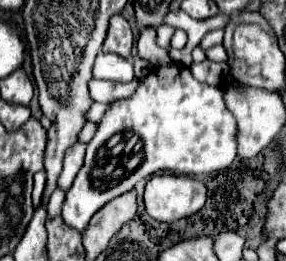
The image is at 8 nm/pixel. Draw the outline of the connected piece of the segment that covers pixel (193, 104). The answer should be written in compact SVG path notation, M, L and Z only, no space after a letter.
M170 64L150 70L144 78L138 80L138 88L132 96L114 100L108 104L102 120L98 122L98 130L94 138L86 146L84 166L76 174L70 190L66 192L66 200L62 206L62 218L68 226L76 230L84 230L90 218L112 198L128 192L134 184L156 170L172 170L176 174L196 176L210 174L216 170L228 168L236 158L236 120L232 112L228 112L224 102L224 92L218 86L208 86L198 82L188 66Z

